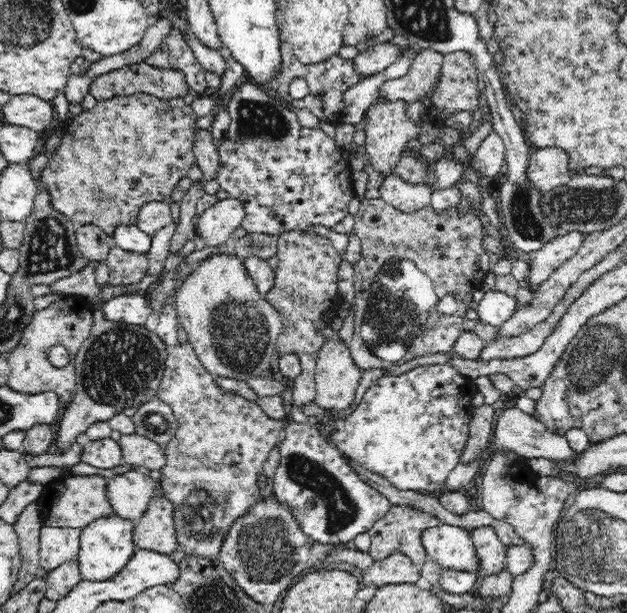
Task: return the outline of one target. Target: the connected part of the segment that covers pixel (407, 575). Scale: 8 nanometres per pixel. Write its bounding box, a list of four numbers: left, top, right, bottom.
[362,551,421,589]

